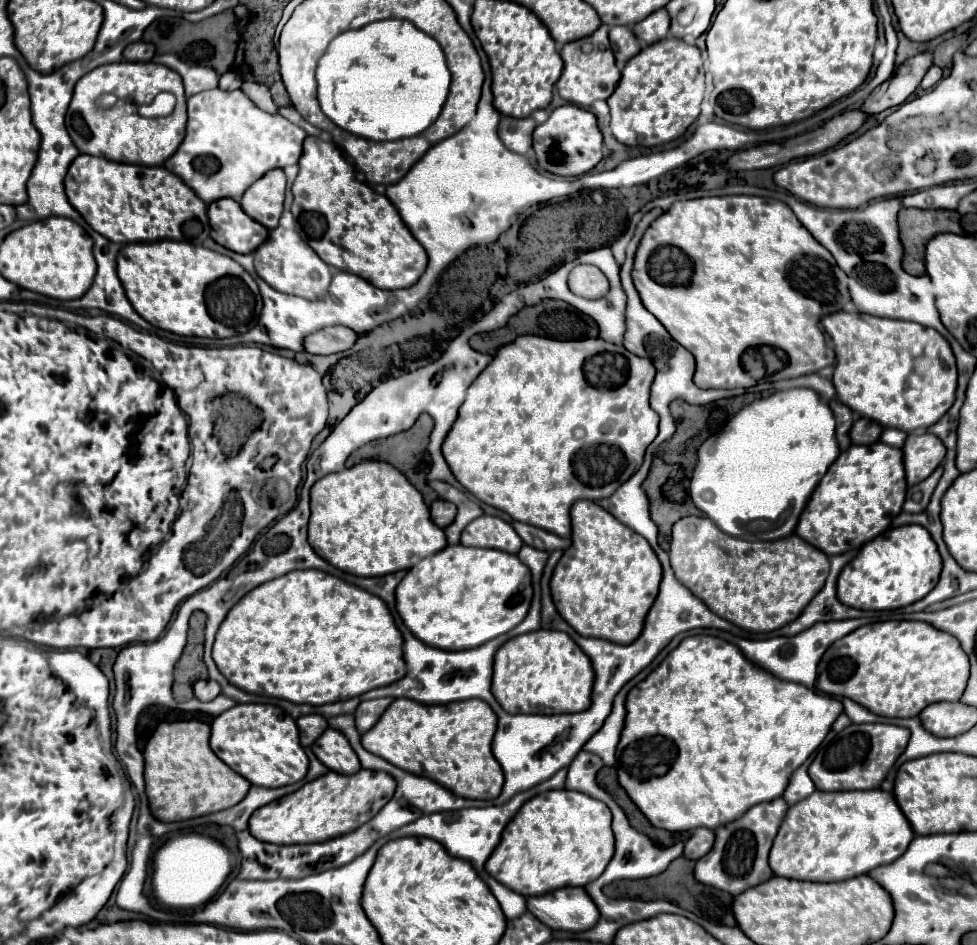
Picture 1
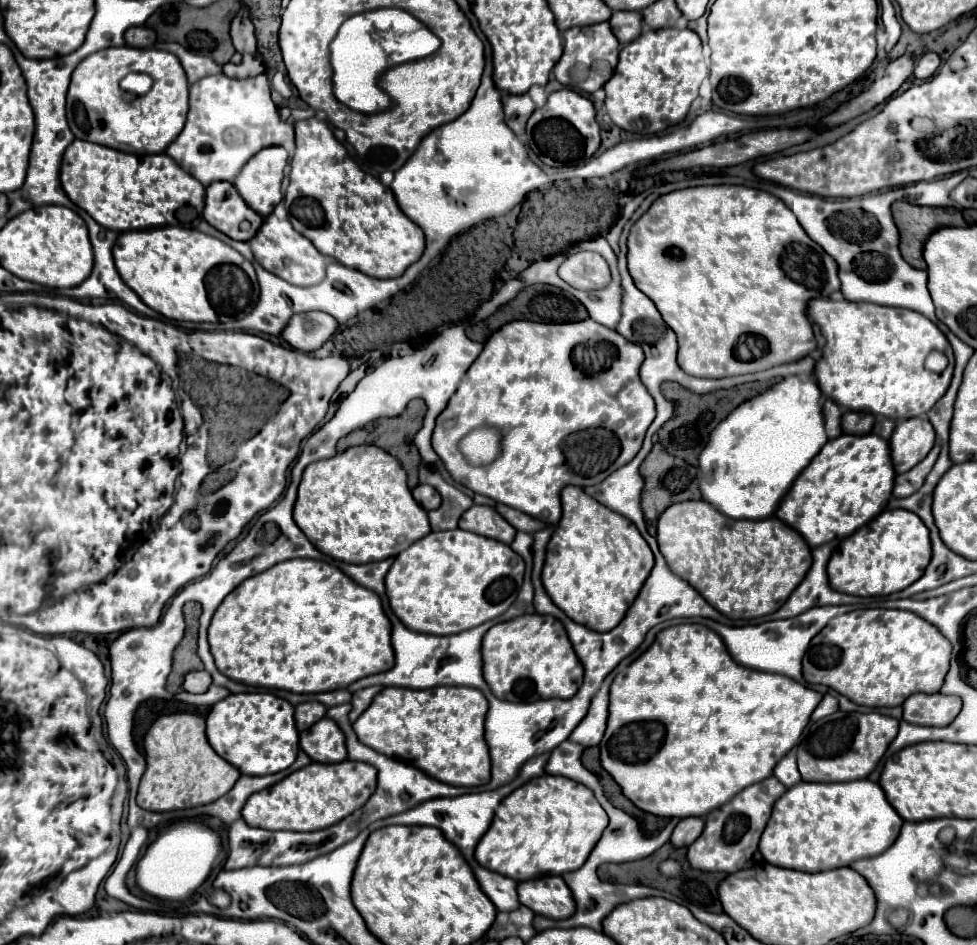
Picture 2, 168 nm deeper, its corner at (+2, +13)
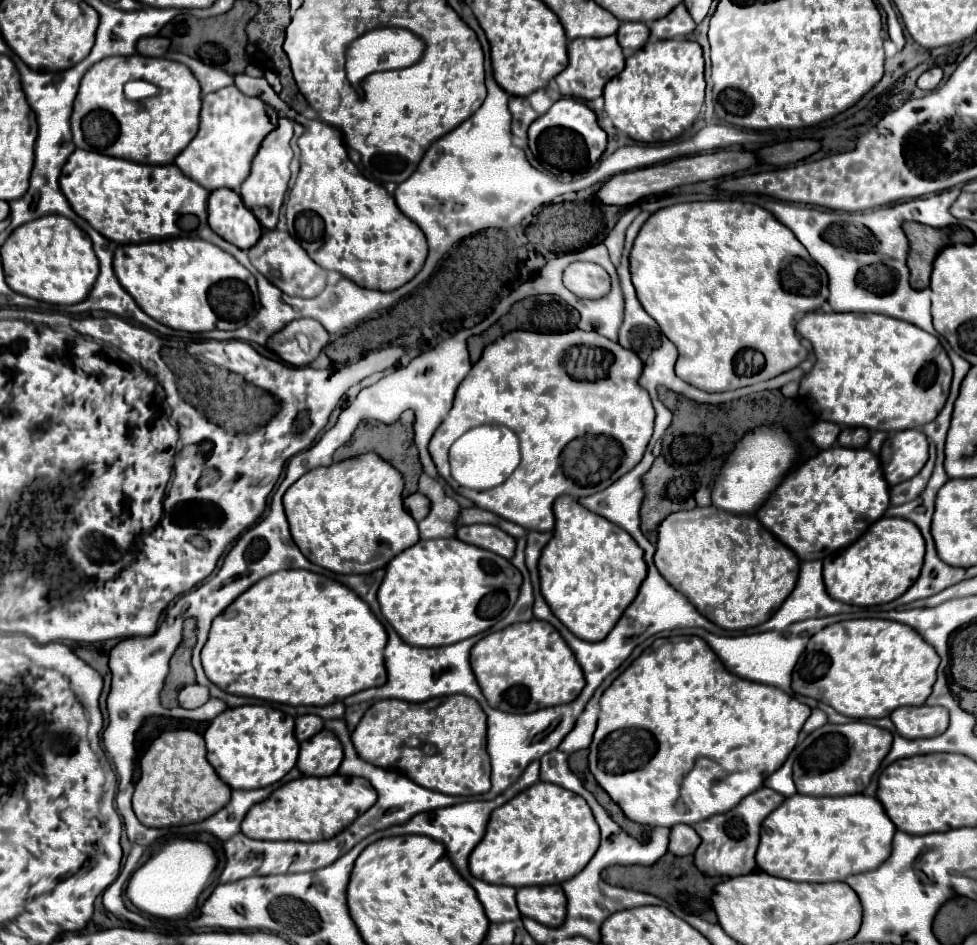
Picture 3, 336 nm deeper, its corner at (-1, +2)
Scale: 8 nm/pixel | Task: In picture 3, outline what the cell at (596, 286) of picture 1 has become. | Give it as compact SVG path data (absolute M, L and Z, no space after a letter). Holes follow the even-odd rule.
M572 262L564 270L564 286L580 298L600 298L608 294L610 278L602 266L590 262Z

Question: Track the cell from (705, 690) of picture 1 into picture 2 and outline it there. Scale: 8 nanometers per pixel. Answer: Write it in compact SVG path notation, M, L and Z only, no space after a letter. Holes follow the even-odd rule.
M683 623L683 625L673 625L673 627L663 629L657 635L655 643L639 659L635 659L629 667L625 667L617 673L609 695L611 695L609 721L607 721L607 731L603 735L603 741L599 745L601 765L621 785L625 797L629 797L639 809L658 817L704 816L713 809L725 805L729 799L733 799L733 795L737 795L745 787L771 777L773 767L787 755L787 751L791 751L799 743L799 737L801 737L803 729L807 727L807 723L811 719L811 713L815 711L815 707L823 699L823 693L813 691L813 689L797 683L791 677L785 677L785 675L779 675L779 673L757 671L757 669L749 669L749 667L739 665L729 655L721 637L715 631L711 631L709 627L699 625L699 623Z

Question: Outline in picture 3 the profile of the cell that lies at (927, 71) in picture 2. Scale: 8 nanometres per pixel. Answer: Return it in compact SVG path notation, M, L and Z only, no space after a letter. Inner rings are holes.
M932 68L932 70L926 70L920 78L918 78L918 88L922 90L934 90L942 80L942 70L940 68Z

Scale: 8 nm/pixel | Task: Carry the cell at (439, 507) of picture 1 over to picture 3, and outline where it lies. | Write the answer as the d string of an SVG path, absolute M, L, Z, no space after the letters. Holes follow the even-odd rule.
M414 492L408 498L404 498L404 506L406 506L406 510L410 512L410 516L416 522L424 520L428 516L428 512L430 512L430 500L420 492Z

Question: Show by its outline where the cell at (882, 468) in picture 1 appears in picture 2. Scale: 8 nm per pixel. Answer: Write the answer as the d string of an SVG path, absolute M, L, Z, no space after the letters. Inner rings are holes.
M875 433L839 435L825 443L817 457L797 477L787 497L781 501L775 517L793 527L809 543L819 547L833 539L845 539L859 527L885 511L895 485L889 443Z

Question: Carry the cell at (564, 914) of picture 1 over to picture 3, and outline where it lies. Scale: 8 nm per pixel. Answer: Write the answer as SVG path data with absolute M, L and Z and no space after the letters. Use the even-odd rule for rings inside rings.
M526 886L516 894L518 910L544 924L544 926L560 926L566 918L566 896L564 890L554 886Z

